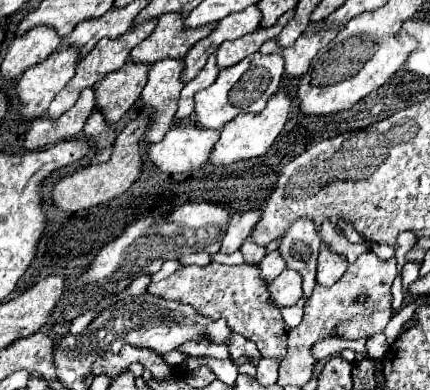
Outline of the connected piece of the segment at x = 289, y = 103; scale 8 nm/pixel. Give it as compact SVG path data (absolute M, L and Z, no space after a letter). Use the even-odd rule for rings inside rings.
M281 89L281 91L277 91L275 95L269 97L267 107L261 113L255 113L255 115L245 113L245 115L235 117L233 121L229 121L223 127L219 143L215 145L209 161L213 165L229 165L229 163L235 163L235 161L243 161L243 159L265 155L269 151L269 147L275 143L275 139L279 137L279 133L283 131L285 123L289 121L291 107L293 107L293 97L285 89Z

